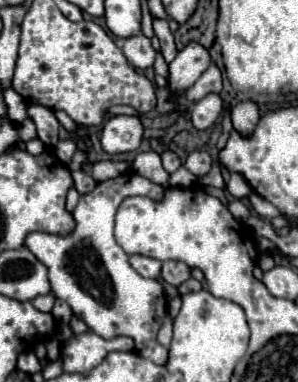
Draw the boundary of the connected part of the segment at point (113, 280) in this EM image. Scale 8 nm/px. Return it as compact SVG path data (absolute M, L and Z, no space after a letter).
M132 171L118 175L116 179L102 181L90 193L82 195L80 203L76 205L76 229L72 235L58 237L46 233L30 233L26 247L30 247L30 251L42 259L42 263L46 263L56 297L64 299L74 315L82 319L94 333L104 339L114 339L120 335L130 337L140 357L164 365L168 349L156 341L156 333L162 325L158 321L162 321L166 315L166 293L162 289L162 283L138 275L128 263L124 249L114 241L116 209L130 195L148 195L150 199L160 201L164 187Z

